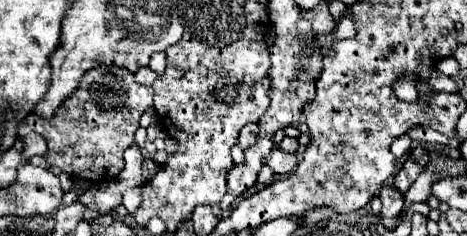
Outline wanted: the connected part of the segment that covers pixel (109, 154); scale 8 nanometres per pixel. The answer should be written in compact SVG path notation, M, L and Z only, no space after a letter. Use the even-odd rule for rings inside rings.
M97 66L83 74L77 90L69 98L65 98L65 102L61 102L61 106L55 110L51 118L41 118L41 114L31 112L25 122L31 126L33 132L37 132L47 140L49 150L45 154L45 160L51 166L57 166L63 172L69 172L79 182L95 184L95 182L115 178L121 172L123 152L133 144L135 132L139 128L139 118L151 106L153 106L153 88L139 84L133 72L121 66Z

